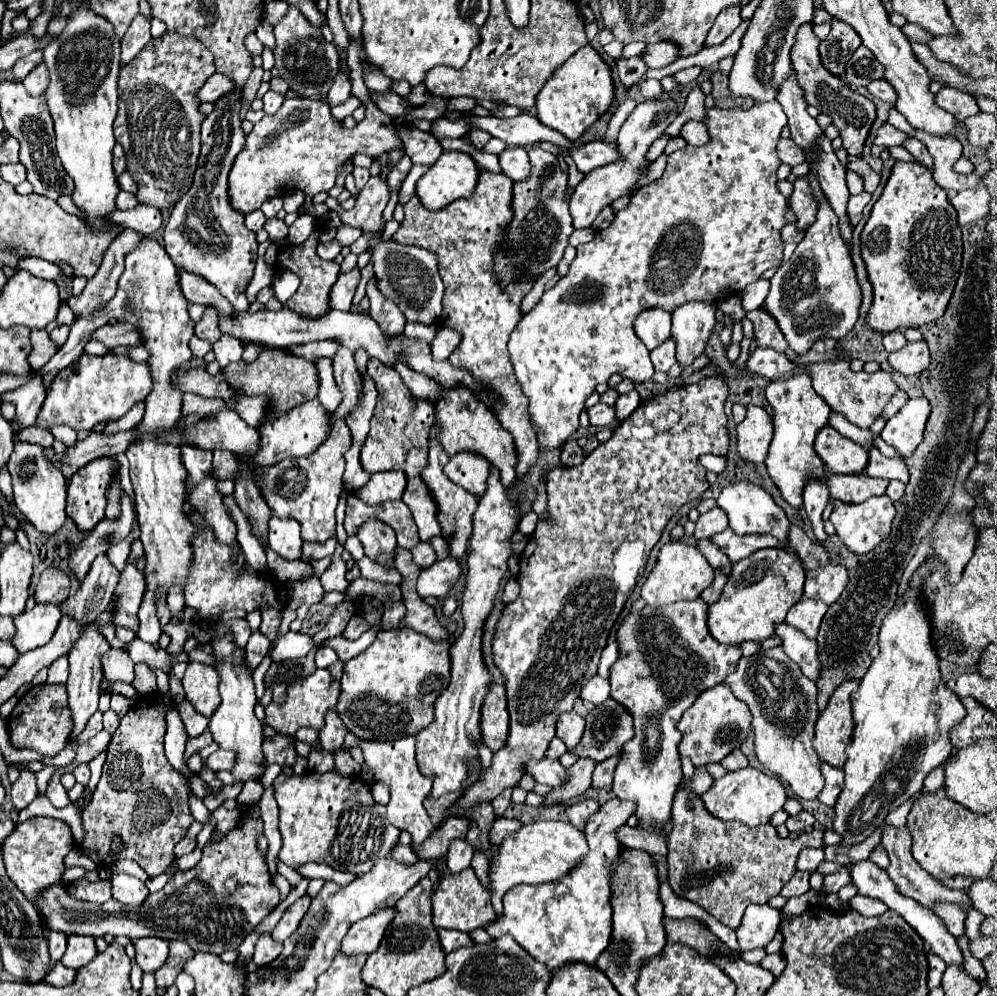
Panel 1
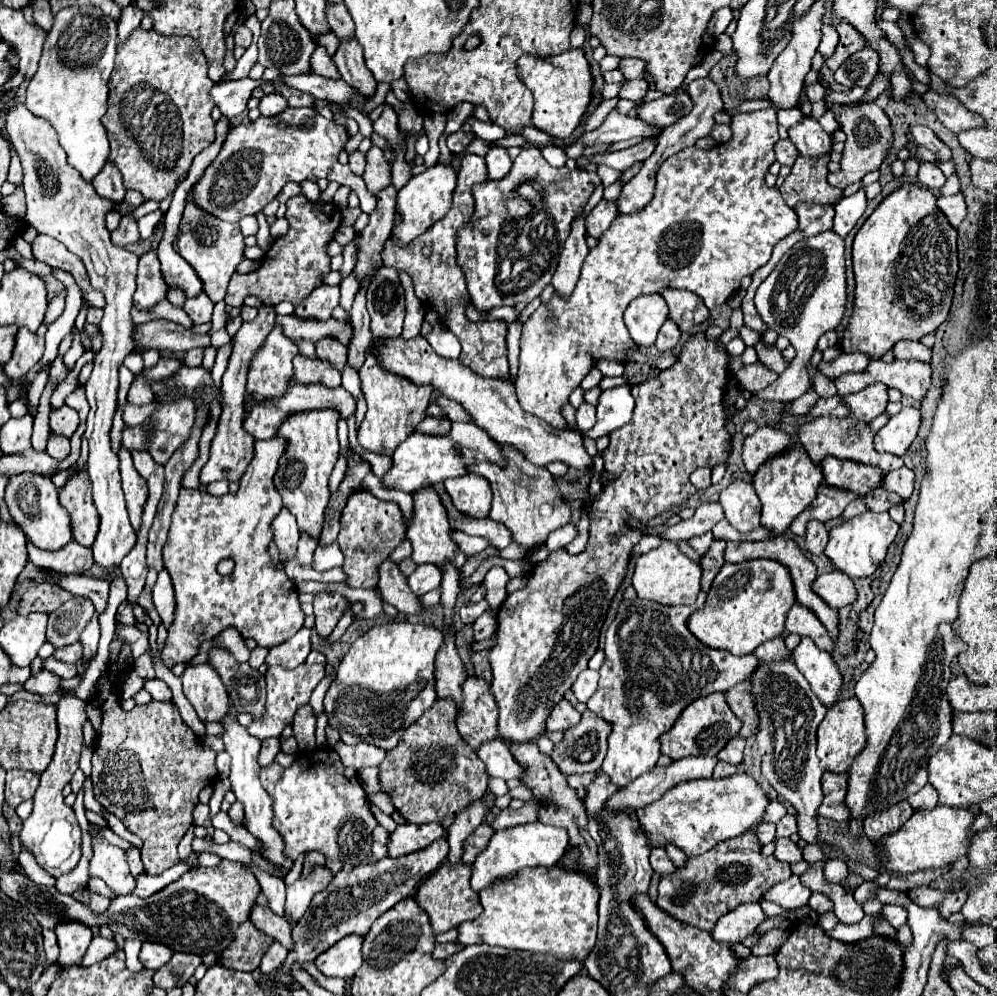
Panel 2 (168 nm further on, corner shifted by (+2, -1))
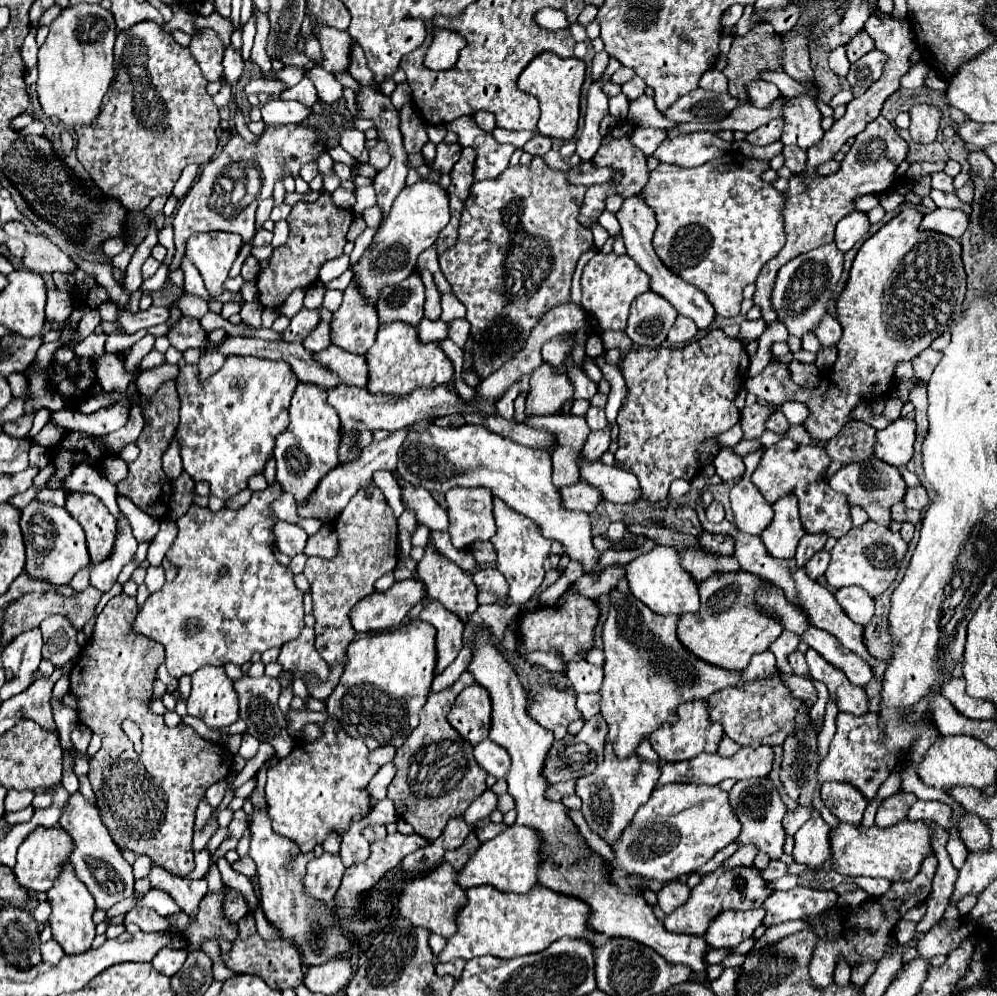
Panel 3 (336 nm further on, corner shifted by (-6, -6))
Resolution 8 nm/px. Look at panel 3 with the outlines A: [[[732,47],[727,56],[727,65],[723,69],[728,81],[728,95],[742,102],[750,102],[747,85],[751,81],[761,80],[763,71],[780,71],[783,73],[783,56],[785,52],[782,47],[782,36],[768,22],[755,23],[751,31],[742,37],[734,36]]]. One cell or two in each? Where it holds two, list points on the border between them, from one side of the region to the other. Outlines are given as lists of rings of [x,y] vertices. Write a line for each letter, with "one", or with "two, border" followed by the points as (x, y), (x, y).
A: one

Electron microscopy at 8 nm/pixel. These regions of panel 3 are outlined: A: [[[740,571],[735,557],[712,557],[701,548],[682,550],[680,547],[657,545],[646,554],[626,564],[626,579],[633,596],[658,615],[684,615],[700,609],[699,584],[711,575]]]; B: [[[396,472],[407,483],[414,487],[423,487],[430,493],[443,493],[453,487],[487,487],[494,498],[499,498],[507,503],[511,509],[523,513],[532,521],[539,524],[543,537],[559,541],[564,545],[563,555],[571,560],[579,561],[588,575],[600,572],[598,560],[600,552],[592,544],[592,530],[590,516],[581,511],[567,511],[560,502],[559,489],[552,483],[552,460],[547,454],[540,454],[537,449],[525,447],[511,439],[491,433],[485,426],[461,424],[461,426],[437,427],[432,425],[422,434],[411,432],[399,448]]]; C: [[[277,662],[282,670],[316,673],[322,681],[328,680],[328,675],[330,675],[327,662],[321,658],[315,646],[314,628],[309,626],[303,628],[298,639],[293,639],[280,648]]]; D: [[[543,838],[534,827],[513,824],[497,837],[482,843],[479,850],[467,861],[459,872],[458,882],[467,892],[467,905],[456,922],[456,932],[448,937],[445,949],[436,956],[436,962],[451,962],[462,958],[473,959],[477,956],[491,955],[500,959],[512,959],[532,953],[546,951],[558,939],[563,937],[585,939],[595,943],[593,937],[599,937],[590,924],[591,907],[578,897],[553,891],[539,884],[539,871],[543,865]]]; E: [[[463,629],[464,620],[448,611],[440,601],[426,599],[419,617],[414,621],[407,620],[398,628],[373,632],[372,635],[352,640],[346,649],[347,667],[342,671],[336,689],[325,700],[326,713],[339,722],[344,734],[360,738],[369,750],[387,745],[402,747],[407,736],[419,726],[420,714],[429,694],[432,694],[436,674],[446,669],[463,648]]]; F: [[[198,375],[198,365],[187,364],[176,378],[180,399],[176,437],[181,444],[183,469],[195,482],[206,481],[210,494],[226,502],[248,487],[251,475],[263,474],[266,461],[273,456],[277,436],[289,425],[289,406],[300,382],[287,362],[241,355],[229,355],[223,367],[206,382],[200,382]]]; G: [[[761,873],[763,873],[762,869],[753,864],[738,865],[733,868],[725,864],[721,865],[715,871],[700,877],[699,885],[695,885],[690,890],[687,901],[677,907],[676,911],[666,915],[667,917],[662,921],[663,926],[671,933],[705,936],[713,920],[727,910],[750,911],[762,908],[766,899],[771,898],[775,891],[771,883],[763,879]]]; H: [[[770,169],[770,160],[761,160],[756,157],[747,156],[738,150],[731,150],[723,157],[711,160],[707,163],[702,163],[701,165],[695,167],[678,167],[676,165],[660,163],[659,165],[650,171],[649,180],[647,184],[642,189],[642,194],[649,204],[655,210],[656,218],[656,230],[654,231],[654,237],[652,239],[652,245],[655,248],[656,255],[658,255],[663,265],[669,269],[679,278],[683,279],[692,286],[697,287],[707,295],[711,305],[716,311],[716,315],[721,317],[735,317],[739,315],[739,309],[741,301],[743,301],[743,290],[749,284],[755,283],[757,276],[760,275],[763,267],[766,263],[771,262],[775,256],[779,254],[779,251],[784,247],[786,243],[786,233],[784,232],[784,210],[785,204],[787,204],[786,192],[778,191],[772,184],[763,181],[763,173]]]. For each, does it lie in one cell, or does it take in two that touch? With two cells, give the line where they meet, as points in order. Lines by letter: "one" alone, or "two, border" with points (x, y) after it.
A: two, border (676, 548), (680, 555), (681, 564), (698, 584)
B: one
C: one
D: two, border (538, 885), (533, 886), (526, 892), (500, 890), (491, 884), (479, 884), (466, 890)
E: two, border (417, 618), (426, 621), (435, 630), (435, 647), (437, 650), (436, 673)
F: one
G: one
H: one

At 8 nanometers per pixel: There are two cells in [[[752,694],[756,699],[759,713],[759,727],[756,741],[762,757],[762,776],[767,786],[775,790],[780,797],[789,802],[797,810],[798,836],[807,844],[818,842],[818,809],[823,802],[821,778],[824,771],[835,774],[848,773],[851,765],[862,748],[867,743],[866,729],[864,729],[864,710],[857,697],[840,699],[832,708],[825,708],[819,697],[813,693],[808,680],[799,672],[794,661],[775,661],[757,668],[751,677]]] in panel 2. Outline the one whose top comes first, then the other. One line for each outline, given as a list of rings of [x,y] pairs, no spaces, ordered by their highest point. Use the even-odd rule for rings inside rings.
[[[762,661],[748,680],[751,681],[759,713],[756,741],[762,757],[762,776],[780,799],[797,810],[797,834],[800,839],[807,844],[819,843],[818,809],[823,802],[821,778],[824,769],[816,754],[816,740],[818,726],[828,709],[813,693],[794,661]]]
[[[857,697],[840,699],[825,713],[817,729],[816,754],[824,771],[835,774],[848,773],[851,765],[867,743],[864,729],[864,710]]]

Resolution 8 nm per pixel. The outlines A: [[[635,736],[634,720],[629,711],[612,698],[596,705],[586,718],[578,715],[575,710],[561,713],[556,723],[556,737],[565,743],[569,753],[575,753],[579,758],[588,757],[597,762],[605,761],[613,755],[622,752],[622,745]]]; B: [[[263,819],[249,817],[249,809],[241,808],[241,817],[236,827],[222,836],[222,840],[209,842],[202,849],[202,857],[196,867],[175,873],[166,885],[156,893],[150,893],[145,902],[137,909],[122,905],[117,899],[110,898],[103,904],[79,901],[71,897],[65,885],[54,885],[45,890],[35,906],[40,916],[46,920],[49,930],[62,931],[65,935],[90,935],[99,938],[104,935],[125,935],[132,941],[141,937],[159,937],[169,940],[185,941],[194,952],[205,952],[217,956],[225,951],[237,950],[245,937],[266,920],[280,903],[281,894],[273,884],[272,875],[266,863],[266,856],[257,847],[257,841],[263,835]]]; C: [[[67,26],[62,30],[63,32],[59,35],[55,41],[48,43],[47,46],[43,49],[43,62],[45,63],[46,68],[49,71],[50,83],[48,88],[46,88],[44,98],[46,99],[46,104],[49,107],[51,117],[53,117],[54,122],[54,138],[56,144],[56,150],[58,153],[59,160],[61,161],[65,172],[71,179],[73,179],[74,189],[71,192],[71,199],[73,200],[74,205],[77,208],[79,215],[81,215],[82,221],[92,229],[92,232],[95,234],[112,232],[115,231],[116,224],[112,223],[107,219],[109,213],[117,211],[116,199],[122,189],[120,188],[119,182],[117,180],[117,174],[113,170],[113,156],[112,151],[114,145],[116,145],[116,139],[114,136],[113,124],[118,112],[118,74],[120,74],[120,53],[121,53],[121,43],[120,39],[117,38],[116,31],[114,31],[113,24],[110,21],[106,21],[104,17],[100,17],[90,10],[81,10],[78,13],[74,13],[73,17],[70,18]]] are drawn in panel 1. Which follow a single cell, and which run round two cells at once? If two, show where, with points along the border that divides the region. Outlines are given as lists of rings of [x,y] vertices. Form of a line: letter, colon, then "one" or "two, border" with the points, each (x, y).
A: two, border (586, 718), (584, 731), (574, 750), (575, 752)
B: one
C: one

